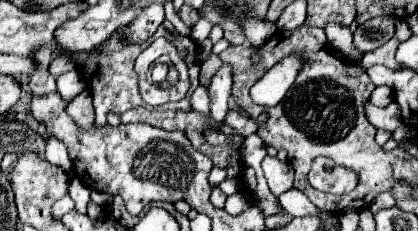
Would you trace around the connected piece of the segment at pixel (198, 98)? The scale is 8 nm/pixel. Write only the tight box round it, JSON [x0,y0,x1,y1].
[191,86,211,119]

